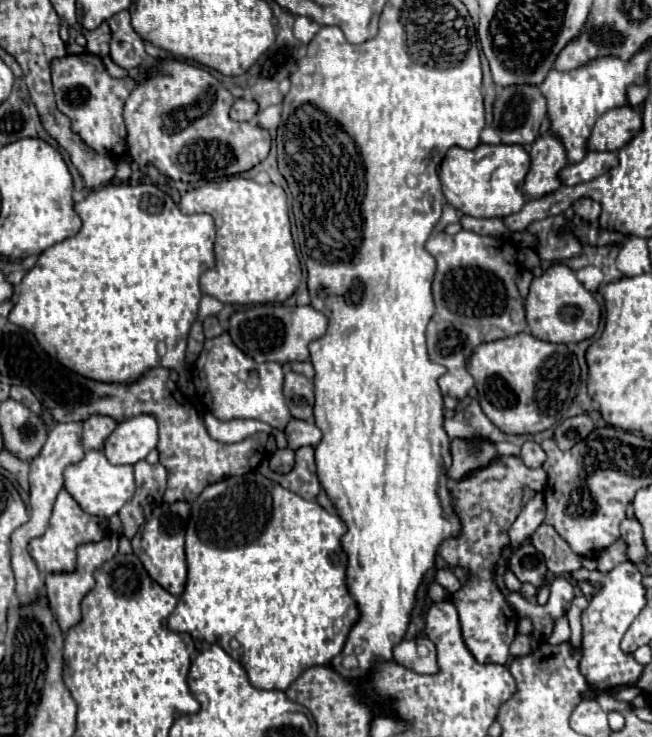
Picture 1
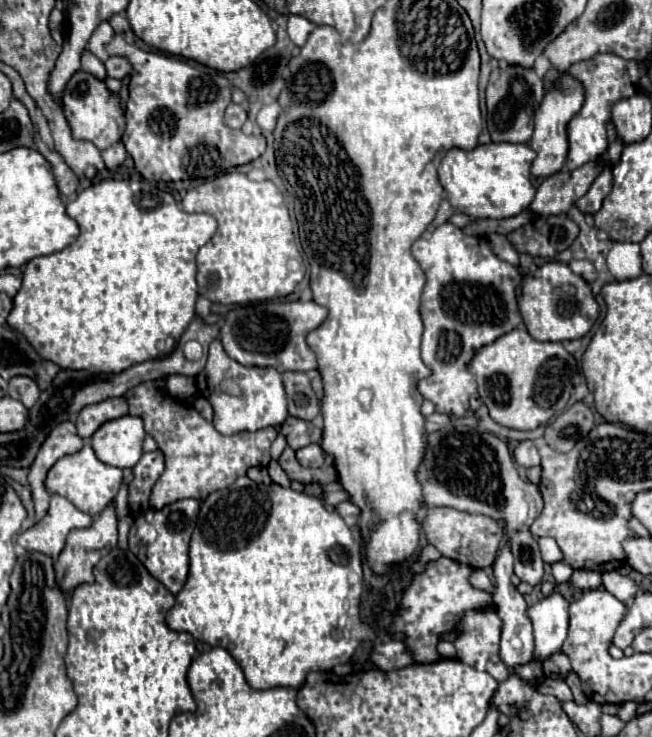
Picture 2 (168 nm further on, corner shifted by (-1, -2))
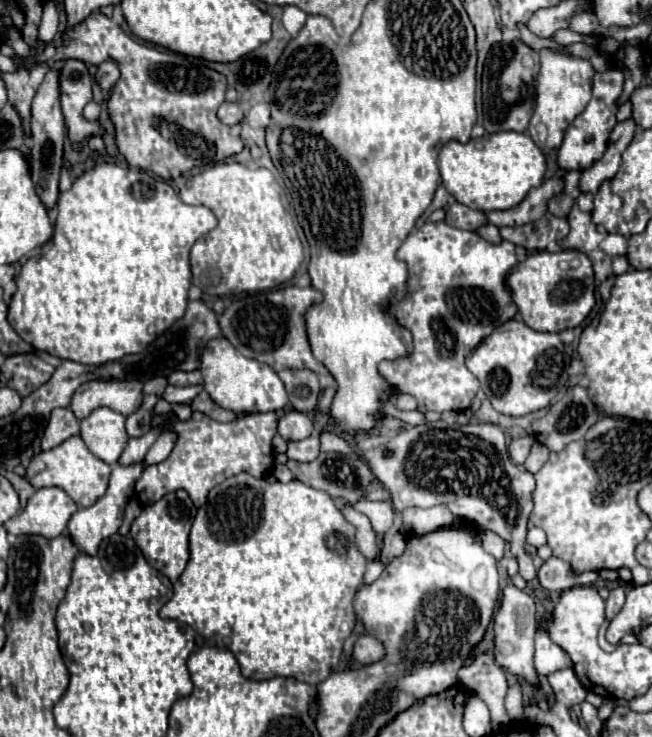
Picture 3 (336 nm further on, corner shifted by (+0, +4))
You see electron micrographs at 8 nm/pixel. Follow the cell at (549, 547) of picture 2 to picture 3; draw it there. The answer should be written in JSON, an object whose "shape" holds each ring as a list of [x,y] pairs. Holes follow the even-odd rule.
{"shape":[[[528,528],[528,534],[526,534],[526,544],[530,548],[538,548],[542,544],[546,544],[546,534],[540,530],[540,528]]]}

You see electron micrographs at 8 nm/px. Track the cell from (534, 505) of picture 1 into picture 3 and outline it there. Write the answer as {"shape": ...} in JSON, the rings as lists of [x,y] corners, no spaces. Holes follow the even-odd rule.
{"shape":[[[508,584],[502,590],[502,604],[500,610],[494,616],[494,632],[496,632],[496,648],[494,656],[498,666],[502,666],[506,672],[514,674],[516,678],[526,680],[534,690],[540,690],[538,672],[534,670],[534,634],[536,634],[536,604],[528,592],[518,590],[516,586]]]}

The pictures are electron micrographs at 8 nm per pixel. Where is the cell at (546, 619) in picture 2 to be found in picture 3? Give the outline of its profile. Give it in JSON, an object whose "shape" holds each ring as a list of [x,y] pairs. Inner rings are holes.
{"shape":[[[538,630],[536,634],[536,652],[534,652],[534,666],[538,670],[538,674],[548,676],[556,670],[564,670],[564,668],[572,668],[572,660],[568,658],[568,654],[556,646],[550,638],[548,632]]]}

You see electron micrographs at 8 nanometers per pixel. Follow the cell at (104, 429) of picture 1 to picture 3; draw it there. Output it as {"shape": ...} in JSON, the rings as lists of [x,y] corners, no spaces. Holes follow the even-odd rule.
{"shape":[[[92,380],[82,384],[70,402],[70,410],[78,420],[96,408],[112,408],[124,416],[136,412],[142,404],[144,384],[140,380]]]}

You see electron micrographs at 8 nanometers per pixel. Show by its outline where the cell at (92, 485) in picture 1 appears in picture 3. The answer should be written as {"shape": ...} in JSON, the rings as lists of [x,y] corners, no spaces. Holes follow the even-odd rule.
{"shape":[[[70,436],[62,444],[50,450],[42,450],[30,460],[30,466],[26,468],[26,480],[34,488],[44,488],[44,486],[58,486],[62,488],[80,508],[92,506],[100,496],[104,496],[104,490],[108,488],[108,476],[110,476],[110,466],[96,458],[86,444],[82,442],[80,436]]]}

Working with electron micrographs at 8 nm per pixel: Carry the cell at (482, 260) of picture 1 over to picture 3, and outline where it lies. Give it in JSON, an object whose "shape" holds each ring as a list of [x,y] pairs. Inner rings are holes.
{"shape":[[[426,222],[422,228],[414,230],[398,248],[396,258],[408,266],[406,296],[400,302],[394,302],[386,312],[396,318],[396,322],[412,332],[414,350],[410,356],[384,360],[378,366],[382,378],[394,386],[394,394],[410,394],[418,402],[418,412],[444,412],[444,410],[466,410],[476,398],[480,384],[478,378],[466,368],[464,358],[474,350],[496,326],[512,320],[516,316],[516,304],[512,302],[510,290],[506,286],[506,276],[516,266],[514,244],[502,240],[492,244],[478,236],[476,232],[460,230],[448,226],[446,222]]]}

